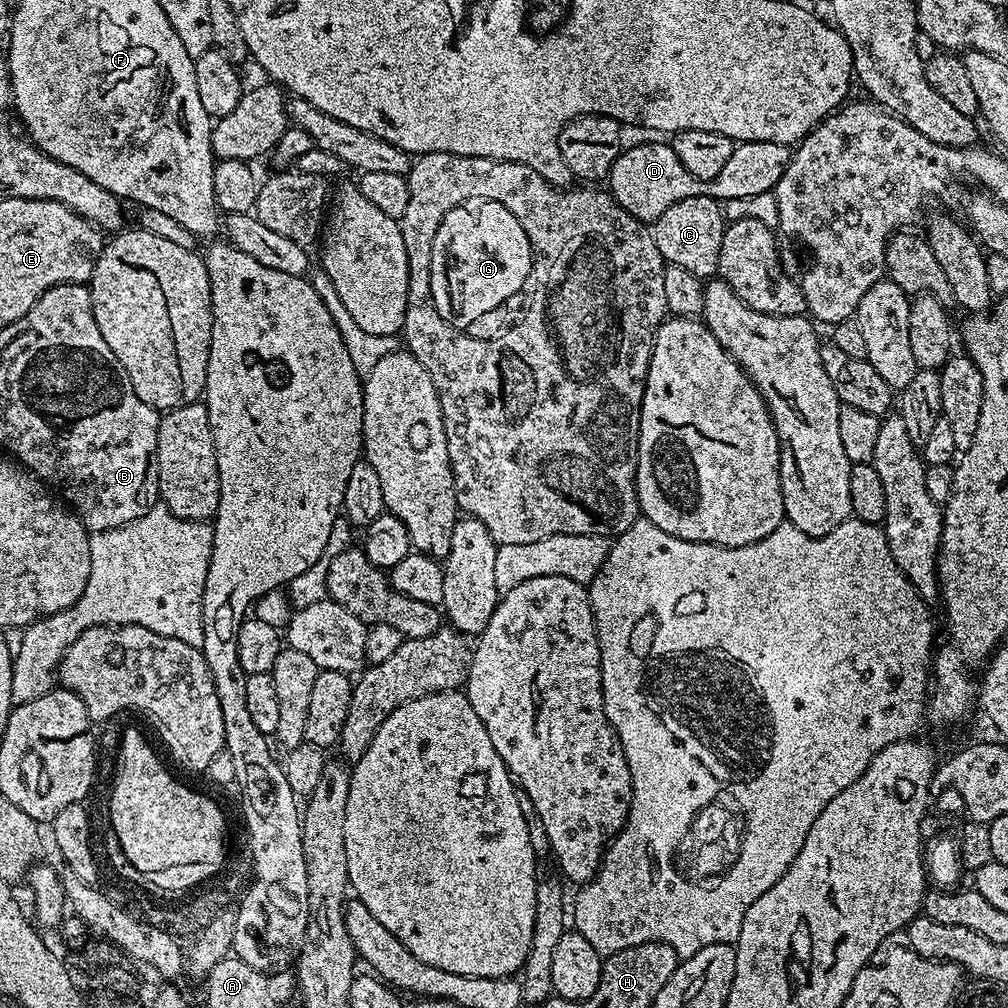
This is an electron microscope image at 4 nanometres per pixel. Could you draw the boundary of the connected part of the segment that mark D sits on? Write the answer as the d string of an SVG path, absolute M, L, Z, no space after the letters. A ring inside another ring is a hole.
M646 143L628 150L622 150L613 162L608 175L609 191L623 209L645 224L655 223L666 209L682 198L695 195L702 182L694 179L669 143Z

